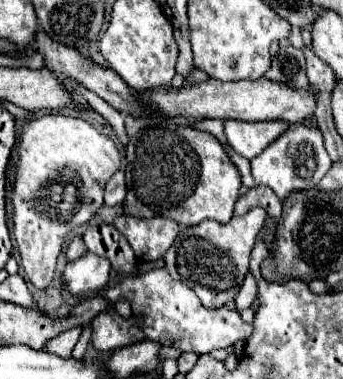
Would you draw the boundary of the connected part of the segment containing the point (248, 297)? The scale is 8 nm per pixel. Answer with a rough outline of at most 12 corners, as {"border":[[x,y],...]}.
{"border":[[247,273],[235,297],[235,311],[249,309],[257,297],[257,283]]}

